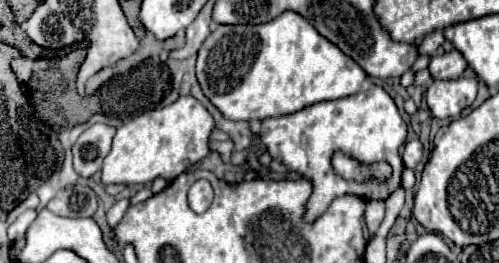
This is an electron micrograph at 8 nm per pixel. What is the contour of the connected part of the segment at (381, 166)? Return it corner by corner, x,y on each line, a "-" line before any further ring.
377,162
377,164
373,164
373,176
371,178
379,180
379,182
389,180
391,178
391,166
389,166
389,162

